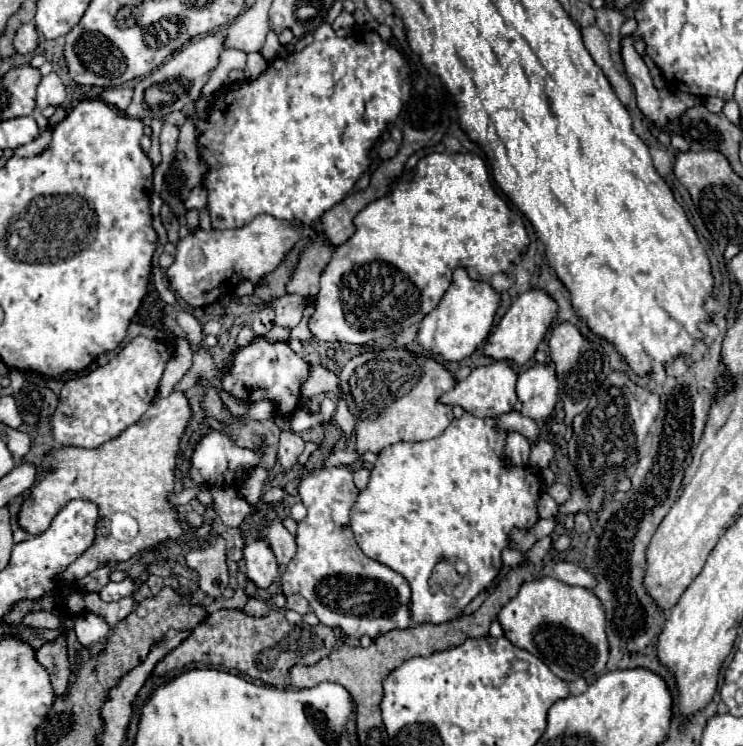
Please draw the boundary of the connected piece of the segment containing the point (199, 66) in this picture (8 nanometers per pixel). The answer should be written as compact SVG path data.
M225 31L207 33L207 35L203 35L203 37L197 37L197 39L191 39L189 43L185 43L185 47L179 49L171 59L167 59L157 71L153 71L149 77L145 77L143 81L137 83L137 87L135 87L135 97L133 97L131 107L127 109L127 115L133 117L133 119L137 119L137 117L143 119L143 117L147 117L147 111L141 111L141 103L143 103L143 93L145 93L145 89L147 89L149 85L153 85L153 83L161 83L161 81L167 81L167 79L181 79L183 85L189 83L189 89L187 89L185 95L181 95L171 107L163 107L163 109L161 109L163 115L167 115L167 113L171 113L171 111L181 111L189 101L197 99L199 93L201 93L201 87L209 81L213 69L219 65L219 57L221 57L221 51L223 51L223 47L225 47L221 41L225 41Z

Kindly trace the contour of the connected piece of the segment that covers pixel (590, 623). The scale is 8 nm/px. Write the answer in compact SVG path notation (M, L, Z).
M543 581L525 583L499 613L505 637L541 659L565 683L577 677L597 677L609 657L605 611L593 591L583 587L543 587Z

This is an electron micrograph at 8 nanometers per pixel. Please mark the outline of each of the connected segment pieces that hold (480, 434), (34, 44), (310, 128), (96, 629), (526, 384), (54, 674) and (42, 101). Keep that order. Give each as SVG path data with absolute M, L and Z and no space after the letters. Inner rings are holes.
M471 413L453 419L451 425L429 441L401 441L385 447L373 465L371 481L365 491L359 493L357 503L351 509L351 529L361 551L401 573L411 585L411 621L415 625L445 623L457 617L457 613L469 605L481 591L491 587L499 575L503 561L501 553L511 543L511 531L529 531L539 521L537 503L541 497L541 475L535 467L521 467L509 463L505 455L507 433L497 427L493 417L479 419ZM441 559L461 559L467 565L467 577L455 587L453 595L447 597L443 589L431 591L429 579L435 565Z
M27 23L23 25L17 35L15 35L15 49L17 53L21 55L27 55L27 53L35 53L35 49L39 47L39 31L33 23Z
M323 23L313 33L313 37L315 37L315 41L309 47L305 47L303 51L273 59L259 79L255 79L255 81L241 81L241 85L237 85L235 89L219 93L215 97L213 105L211 105L211 113L207 115L207 119L199 119L197 121L199 155L209 165L209 173L205 177L205 187L209 189L207 205L209 205L209 211L211 211L211 225L215 229L243 227L253 217L257 217L261 213L273 215L277 219L287 219L287 221L299 219L305 225L309 225L315 219L319 219L325 211L329 211L333 205L337 205L345 197L345 193L349 193L351 187L359 181L359 177L369 169L369 165L371 165L369 151L379 141L381 133L385 133L387 127L397 119L399 111L403 109L403 103L409 99L413 81L409 63L407 63L407 59L405 59L405 55L401 51L397 51L393 45L383 41L375 31L357 31L357 33L351 33L347 37L339 39L335 35L335 31L331 29L331 25Z
M79 615L75 619L75 633L77 633L79 643L87 647L95 641L109 637L109 627L107 627L107 623L103 623L103 619L99 619L95 615Z
M533 365L517 381L517 395L523 403L521 413L531 419L547 419L557 403L559 381L553 365Z
M57 639L53 643L43 645L37 651L37 661L49 673L55 695L63 695L67 689L67 677L69 677L69 661L67 661L67 651L65 651L65 641Z
M49 73L47 77L41 79L37 87L37 107L39 109L45 109L49 105L59 107L65 99L67 99L67 91L57 73Z

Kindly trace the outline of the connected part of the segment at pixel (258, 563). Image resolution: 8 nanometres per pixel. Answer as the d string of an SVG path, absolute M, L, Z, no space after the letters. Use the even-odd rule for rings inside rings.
M249 541L243 549L243 559L247 563L247 577L259 589L269 589L277 579L279 567L273 551L263 541Z

